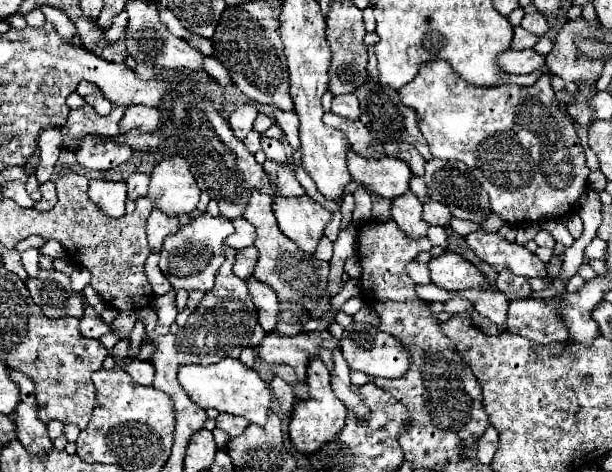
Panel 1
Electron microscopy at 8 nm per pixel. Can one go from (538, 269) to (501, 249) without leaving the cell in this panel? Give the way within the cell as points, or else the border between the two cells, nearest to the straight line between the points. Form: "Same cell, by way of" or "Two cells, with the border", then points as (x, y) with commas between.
Same cell, by way of (508, 252)

